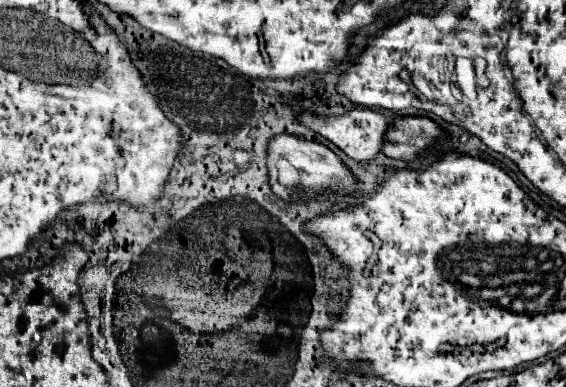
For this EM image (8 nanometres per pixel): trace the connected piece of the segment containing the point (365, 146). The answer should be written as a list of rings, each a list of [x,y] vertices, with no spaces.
[[[354,109],[350,113],[344,113],[344,115],[338,115],[338,117],[330,117],[330,119],[322,119],[322,117],[316,117],[312,113],[302,113],[300,121],[304,121],[306,127],[310,127],[316,133],[324,135],[326,139],[330,139],[348,157],[352,157],[356,161],[372,161],[378,155],[382,155],[386,133],[390,129],[390,121],[382,113],[372,111],[372,109]]]

